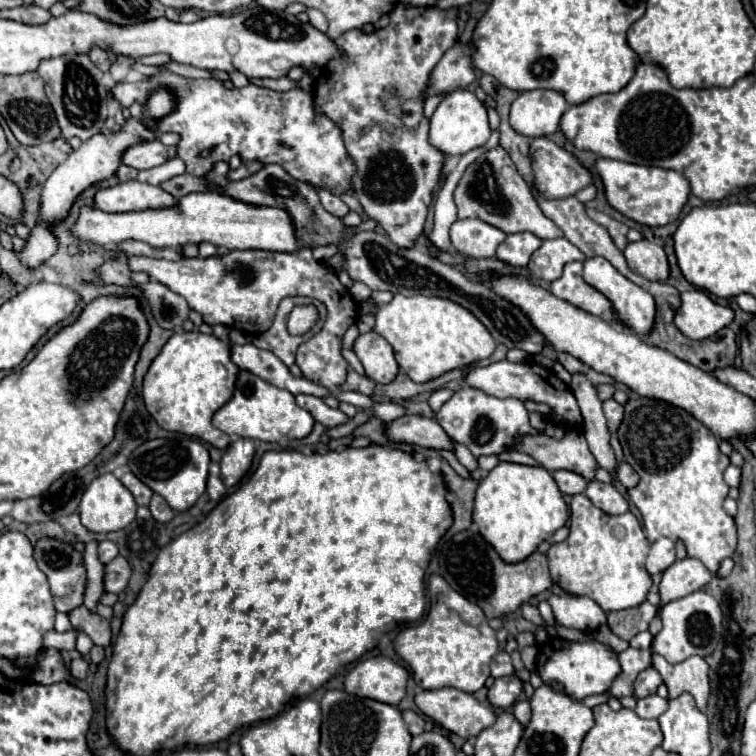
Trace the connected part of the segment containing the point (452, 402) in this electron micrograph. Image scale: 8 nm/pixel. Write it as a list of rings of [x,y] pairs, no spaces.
[[[464,386],[462,390],[458,390],[440,408],[440,412],[436,414],[436,420],[450,438],[464,444],[474,456],[500,454],[510,448],[514,436],[536,434],[536,430],[530,428],[528,424],[528,410],[520,400],[514,400],[514,398],[500,400],[472,386]]]

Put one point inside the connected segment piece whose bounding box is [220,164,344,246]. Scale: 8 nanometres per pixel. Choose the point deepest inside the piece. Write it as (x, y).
(272, 186)

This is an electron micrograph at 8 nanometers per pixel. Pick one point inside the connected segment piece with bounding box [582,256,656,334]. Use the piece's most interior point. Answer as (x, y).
(635, 306)

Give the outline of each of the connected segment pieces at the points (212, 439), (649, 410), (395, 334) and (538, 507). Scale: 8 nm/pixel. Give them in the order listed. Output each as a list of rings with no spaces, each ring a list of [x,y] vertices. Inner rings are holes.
[[[198,330],[176,332],[144,376],[142,395],[146,410],[164,430],[196,436],[216,448],[226,448],[230,438],[212,426],[212,416],[232,398],[238,372],[230,358],[230,346],[224,340]]]
[[[630,394],[624,410],[624,420],[618,428],[618,440],[622,444],[626,462],[640,476],[638,486],[630,488],[628,496],[642,514],[646,538],[650,542],[656,542],[662,536],[670,538],[672,542],[682,540],[690,558],[700,560],[710,572],[716,572],[720,562],[732,556],[736,550],[736,522],[722,508],[724,498],[728,496],[728,484],[724,482],[724,468],[730,464],[728,456],[718,450],[716,436],[692,414],[678,406]]]
[[[394,294],[390,304],[382,304],[376,314],[374,330],[394,348],[398,366],[412,382],[428,382],[450,370],[464,368],[474,360],[492,356],[496,342],[468,310],[456,302],[430,296],[402,296]]]
[[[500,462],[480,480],[474,500],[474,524],[504,562],[522,562],[540,542],[550,538],[568,520],[568,506],[552,474],[542,466]]]

